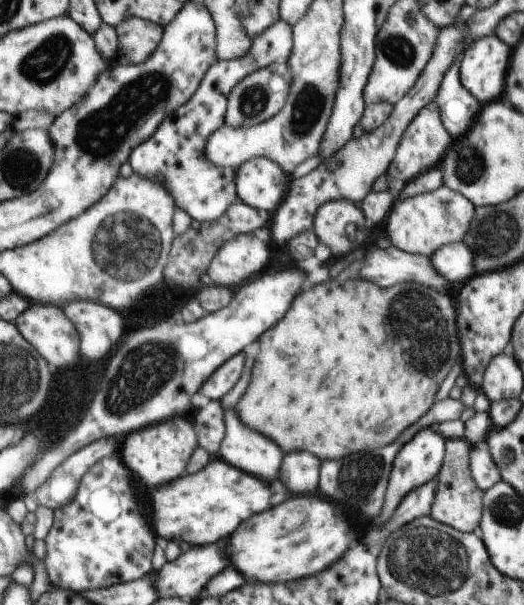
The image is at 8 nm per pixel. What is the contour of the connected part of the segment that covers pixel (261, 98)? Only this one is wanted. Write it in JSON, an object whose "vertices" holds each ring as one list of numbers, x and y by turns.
{"vertices":[[278,61,270,66,262,67,260,70,255,70,243,78,230,92,225,124,232,128,250,128,266,122,284,108,290,86,292,86,292,74,290,74,290,66,287,63]]}

